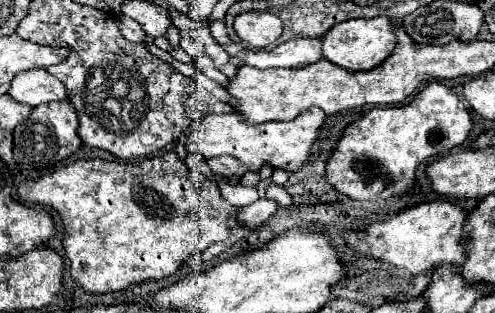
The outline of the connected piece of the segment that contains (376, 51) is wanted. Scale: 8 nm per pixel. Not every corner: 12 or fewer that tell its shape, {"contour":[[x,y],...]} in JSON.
{"contour":[[389,16],[335,24],[323,56],[371,70],[397,46]]}

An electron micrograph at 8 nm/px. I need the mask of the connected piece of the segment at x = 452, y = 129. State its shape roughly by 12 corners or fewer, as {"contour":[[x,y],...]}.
{"contour":[[433,82],[347,126],[327,180],[353,200],[407,194],[471,114]]}

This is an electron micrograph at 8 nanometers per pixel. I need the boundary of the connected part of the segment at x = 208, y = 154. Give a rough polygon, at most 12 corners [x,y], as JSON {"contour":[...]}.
{"contour":[[239,114],[191,122],[186,150],[299,172],[327,114],[249,124]]}

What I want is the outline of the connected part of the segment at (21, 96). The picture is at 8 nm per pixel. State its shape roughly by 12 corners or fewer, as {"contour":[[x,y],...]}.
{"contour":[[45,68],[19,72],[9,94],[39,106],[67,100],[65,84]]}

